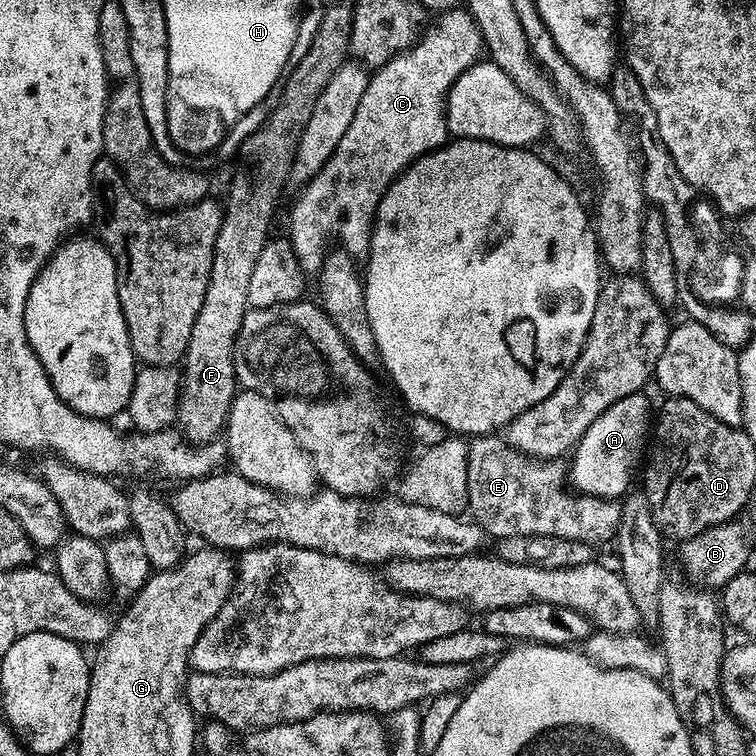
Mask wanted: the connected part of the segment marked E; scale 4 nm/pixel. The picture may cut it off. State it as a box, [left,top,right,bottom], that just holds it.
[468,434,622,546]

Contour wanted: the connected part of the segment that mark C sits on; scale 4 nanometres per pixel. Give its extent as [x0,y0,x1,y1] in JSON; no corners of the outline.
[286,6,485,273]

